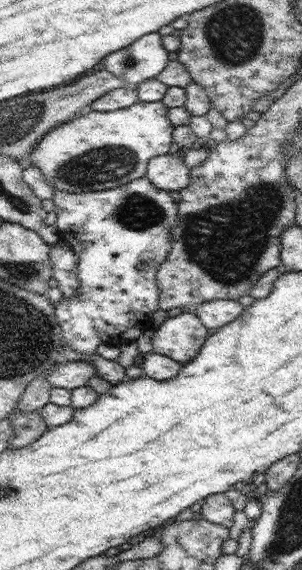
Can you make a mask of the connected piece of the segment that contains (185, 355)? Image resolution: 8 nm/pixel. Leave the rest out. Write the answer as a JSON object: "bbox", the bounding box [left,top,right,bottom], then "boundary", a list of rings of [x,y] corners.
{"bbox":[151,311,208,364],"boundary":[[[184,311],[162,322],[152,333],[151,343],[153,352],[184,364],[198,354],[208,337],[208,329],[198,320],[198,316]]]}

